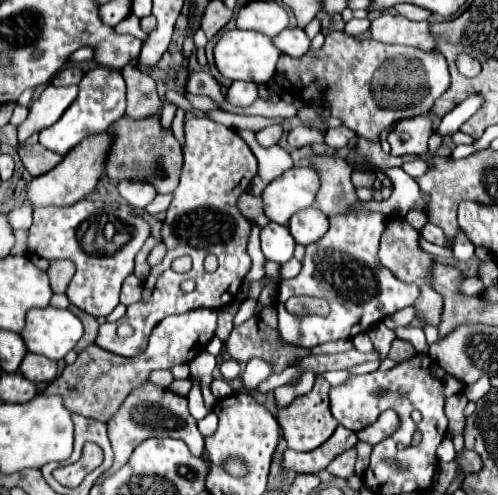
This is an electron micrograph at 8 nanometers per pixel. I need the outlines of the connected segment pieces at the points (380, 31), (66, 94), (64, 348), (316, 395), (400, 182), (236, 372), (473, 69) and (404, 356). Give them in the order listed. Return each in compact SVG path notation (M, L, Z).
M382 13L370 25L370 37L380 43L408 45L424 51L438 51L436 35L430 33L430 21L410 21L398 13Z
M48 85L42 91L42 95L34 99L28 119L18 127L18 139L24 143L32 133L54 125L76 97L78 97L78 85L68 85L68 87Z
M44 307L30 309L26 315L26 327L22 339L26 341L28 351L60 361L84 335L80 319L68 309Z
M316 377L314 389L310 393L300 395L288 407L278 409L278 423L290 449L312 451L332 437L334 429L338 427L338 421L332 417L330 407L328 407L328 389L330 389L330 383L326 383L324 377Z
M400 167L386 169L386 175L394 187L390 199L381 202L375 200L360 201L354 205L355 211L382 211L386 215L398 213L398 217L404 217L408 213L408 209L424 209L424 201L420 197L418 185L410 175L406 175Z
M228 359L228 361L224 361L224 363L220 365L220 373L222 373L222 377L224 377L226 381L232 381L232 379L240 377L242 367L240 367L240 363L238 363L238 361Z
M460 53L456 57L456 65L458 65L458 71L462 75L466 75L466 77L476 77L480 73L480 69L482 69L480 61L476 61L474 57L468 57L466 53Z
M402 339L392 341L392 349L388 353L390 359L394 359L396 363L402 363L402 361L408 361L408 357L412 355L416 355L416 351L412 351L412 345L408 341L402 341Z

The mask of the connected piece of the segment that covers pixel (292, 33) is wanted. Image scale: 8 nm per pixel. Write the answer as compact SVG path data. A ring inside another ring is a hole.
M294 27L294 29L284 29L278 37L272 39L274 45L290 55L290 57L302 57L304 53L308 53L310 49L310 37L300 29L300 27Z

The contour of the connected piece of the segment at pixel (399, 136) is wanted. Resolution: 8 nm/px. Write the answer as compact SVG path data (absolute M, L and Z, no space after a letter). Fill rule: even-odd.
M430 111L400 119L388 133L392 155L422 155L428 151L428 137L434 133Z

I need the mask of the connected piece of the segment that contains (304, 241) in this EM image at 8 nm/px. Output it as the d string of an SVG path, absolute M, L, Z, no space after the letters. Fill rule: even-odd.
M304 209L292 215L288 229L298 245L308 247L320 241L320 237L324 237L324 233L328 231L328 217L320 209Z

